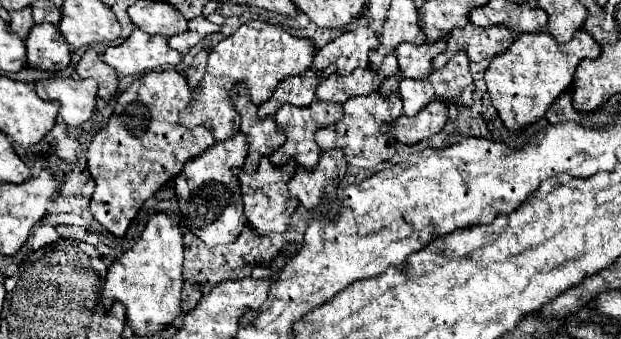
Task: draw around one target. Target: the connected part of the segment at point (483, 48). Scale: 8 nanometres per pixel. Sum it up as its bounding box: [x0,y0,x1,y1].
[433,24,511,70]

